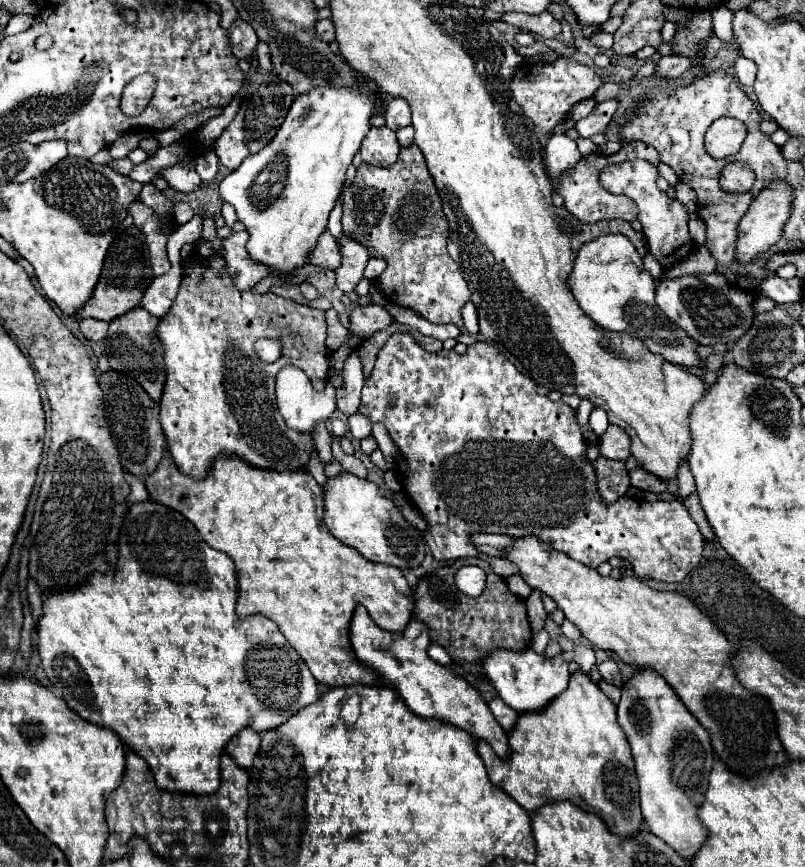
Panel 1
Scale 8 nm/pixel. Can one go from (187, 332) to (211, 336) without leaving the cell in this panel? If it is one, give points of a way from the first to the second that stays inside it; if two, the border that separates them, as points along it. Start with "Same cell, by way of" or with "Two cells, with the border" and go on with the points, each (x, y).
Same cell, by way of (199, 333)

